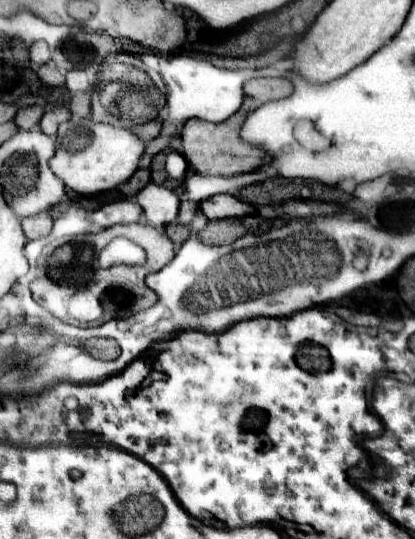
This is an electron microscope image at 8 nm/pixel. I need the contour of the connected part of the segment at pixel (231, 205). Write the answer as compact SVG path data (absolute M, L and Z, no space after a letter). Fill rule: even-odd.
M213 195L199 203L199 211L207 219L227 219L227 217L245 217L255 213L255 209L233 195Z

